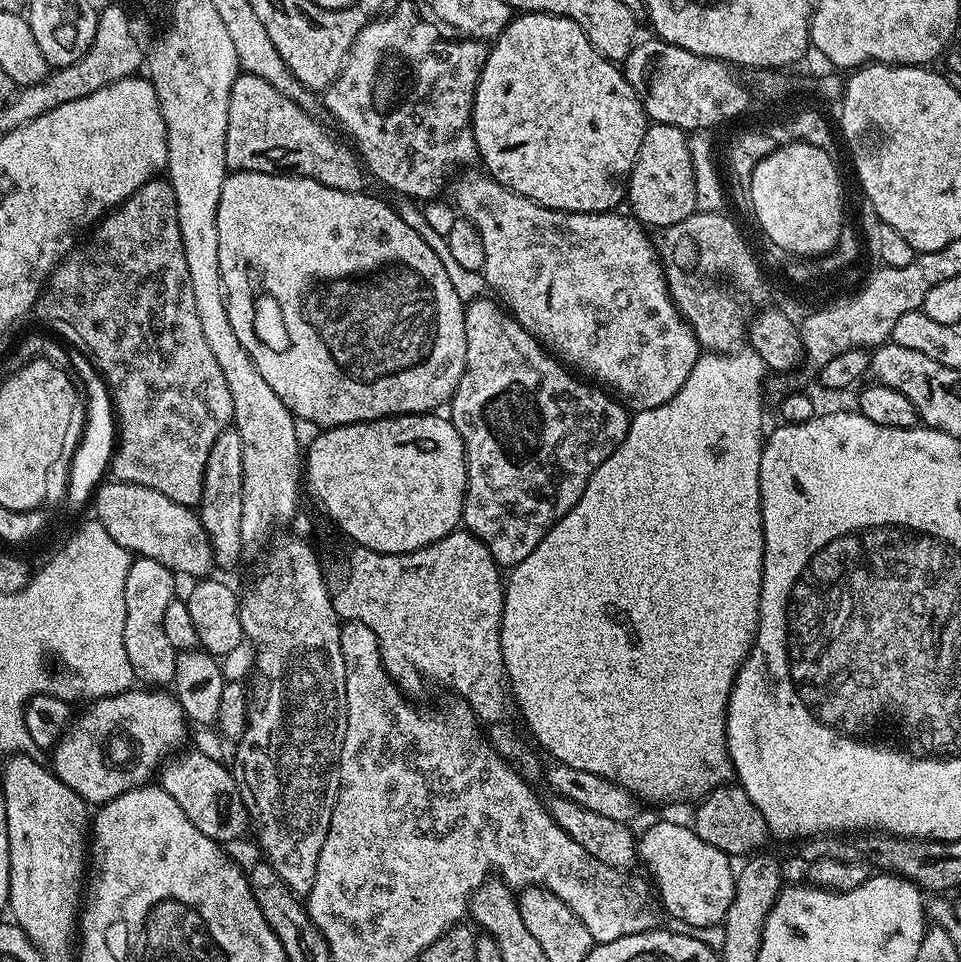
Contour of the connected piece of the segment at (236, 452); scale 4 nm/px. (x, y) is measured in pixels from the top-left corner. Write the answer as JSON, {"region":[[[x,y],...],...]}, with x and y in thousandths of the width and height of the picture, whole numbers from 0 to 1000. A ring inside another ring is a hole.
{"region":[[[245,444],[234,445],[223,464],[216,469],[214,493],[210,505],[210,518],[206,525],[206,535],[214,555],[219,559],[221,581],[224,589],[241,590],[256,574],[252,563],[252,455]]]}

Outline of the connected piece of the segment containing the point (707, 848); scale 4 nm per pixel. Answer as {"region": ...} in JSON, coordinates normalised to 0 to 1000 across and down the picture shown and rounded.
{"region":[[[687,852],[664,869],[664,890],[674,897],[678,905],[681,923],[687,926],[691,944],[703,956],[717,966],[752,962],[753,951],[760,946],[760,938],[766,924],[766,906],[763,895],[747,879],[730,875],[715,856],[702,857],[699,852]]]}

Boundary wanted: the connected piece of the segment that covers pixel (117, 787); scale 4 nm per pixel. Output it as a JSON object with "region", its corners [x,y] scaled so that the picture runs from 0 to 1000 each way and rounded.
{"region":[[[171,717],[142,718],[95,729],[53,779],[54,801],[93,837],[112,836],[136,819],[153,816],[171,791],[190,779],[197,768],[198,753],[182,722],[174,723]]]}

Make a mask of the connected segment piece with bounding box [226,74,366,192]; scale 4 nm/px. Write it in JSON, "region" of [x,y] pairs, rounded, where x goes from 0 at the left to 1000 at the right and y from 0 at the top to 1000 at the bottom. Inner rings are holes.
{"region":[[[257,77],[247,79],[239,94],[239,119],[235,127],[235,168],[238,176],[242,179],[317,183],[348,198],[380,199],[381,179],[371,159],[366,159],[356,147],[349,146],[329,123],[298,102],[298,98],[281,89],[281,85]]]}

